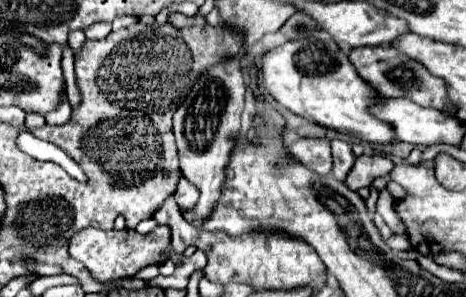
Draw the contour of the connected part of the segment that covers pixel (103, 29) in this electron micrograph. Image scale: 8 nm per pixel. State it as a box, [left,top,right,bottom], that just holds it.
[85,23,111,39]

